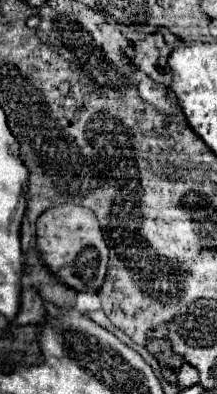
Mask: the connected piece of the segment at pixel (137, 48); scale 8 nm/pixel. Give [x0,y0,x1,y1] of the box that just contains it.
[132,27,178,87]

